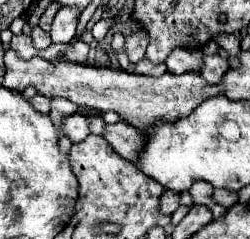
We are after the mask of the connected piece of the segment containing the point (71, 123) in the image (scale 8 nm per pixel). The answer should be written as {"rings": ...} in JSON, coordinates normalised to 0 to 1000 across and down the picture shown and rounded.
{"rings":[[[284,477],[284,485],[268,485],[268,494],[252,502],[252,552],[260,552],[260,569],[268,569],[292,603],[324,594],[324,586],[356,561],[348,494],[324,485],[324,477]]]}

